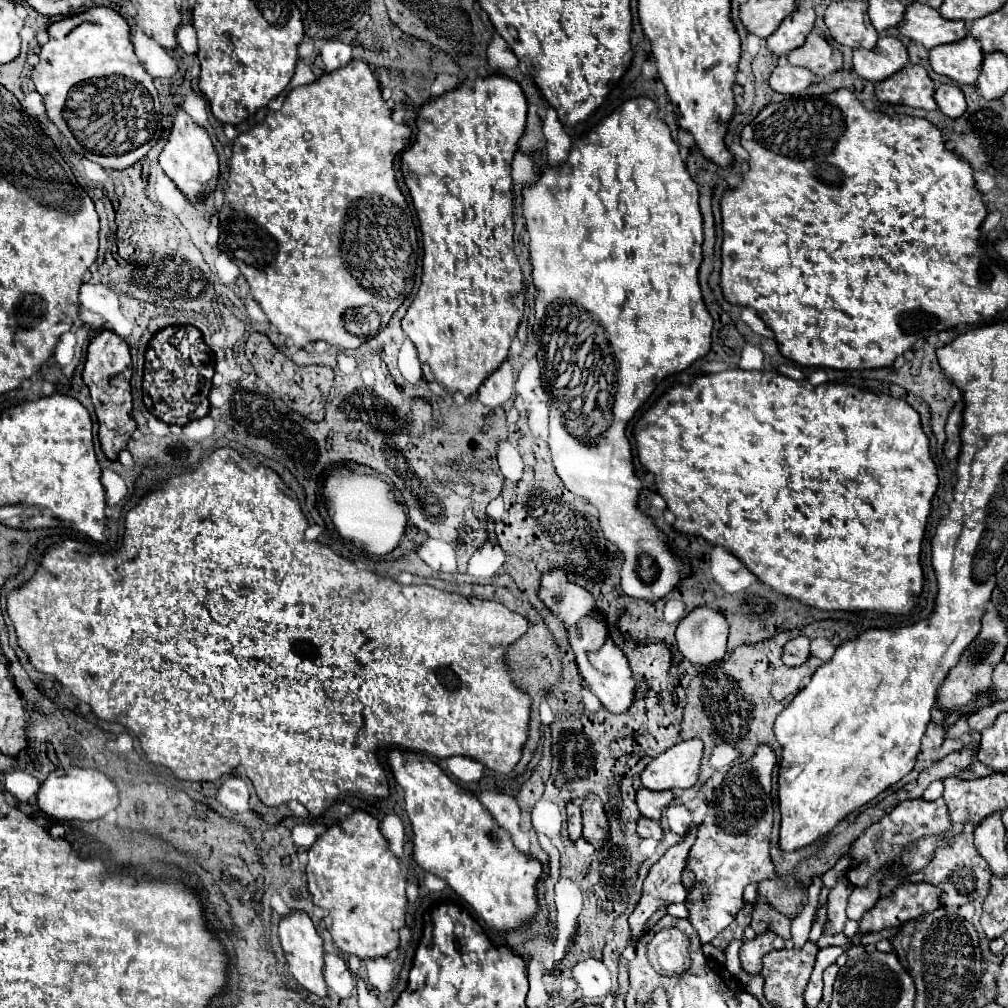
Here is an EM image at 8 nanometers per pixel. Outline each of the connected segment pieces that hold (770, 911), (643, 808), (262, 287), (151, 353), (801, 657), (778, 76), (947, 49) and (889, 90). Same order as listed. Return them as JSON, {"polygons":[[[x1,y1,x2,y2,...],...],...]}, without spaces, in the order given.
{"polygons":[[[756,905,754,907,754,915,752,915,752,923,750,927,760,933,760,931,766,931,766,929,772,929,774,933,778,933,782,939,790,939,790,919,784,917,782,913,774,911,774,907,770,905]],[[638,787,636,791,638,809,648,819,660,819,664,807,668,807,672,799,674,799,672,791,650,791,646,787]],[[352,59,346,67,340,67,332,73,324,73,310,85,296,87,288,93,280,111,270,111,260,125,240,133,232,143,232,159,230,159,230,177,226,189,226,205,222,209,222,243,220,251,226,253,242,271,250,295,262,307,272,325,286,337,288,347,304,347,312,341,326,341,338,349,356,349,366,343,370,337,378,335,382,327,388,325,392,313,402,305,402,301,410,295,414,285,416,261,418,261,418,237,414,221,410,221,410,207,400,193,394,179,394,157,404,151,410,143,410,129,398,125,390,119,390,109,384,105,380,95,380,87,370,67,364,61]],[[190,325,160,329,146,349,144,361,144,405,168,425,186,425,192,419,208,415,208,387,214,375,214,353,204,343,202,333]],[[800,635,796,639,790,639,786,645,784,645,784,651,782,651,782,661,786,665,802,665,810,655,810,639]],[[778,65,770,75,770,87,784,95,796,95,812,83,812,71,806,67]],[[966,35,956,43,934,47,928,59,930,59,930,67,936,73,946,75,958,83,976,83,982,69,984,51,978,39]],[[908,63,896,75,876,83,876,97,882,103,920,107,926,111,936,109,934,83,922,65]]]}

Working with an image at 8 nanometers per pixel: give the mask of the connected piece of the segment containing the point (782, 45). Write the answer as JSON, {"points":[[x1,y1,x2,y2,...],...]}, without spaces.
{"points":[[798,3,798,9,792,15,788,15,788,19,784,19,780,27,766,39,768,49,780,57,804,45,808,31,812,31,814,27,814,19,816,19,814,9,808,3]]}

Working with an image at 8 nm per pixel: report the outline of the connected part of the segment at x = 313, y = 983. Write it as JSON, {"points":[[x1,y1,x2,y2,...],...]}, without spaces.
{"points":[[292,911,288,915,284,915,280,919,280,927,278,927,278,935,280,935,280,945,282,951,286,955,290,973,296,977,296,981,308,989,310,993,316,993,320,997,326,995,326,983,322,977,322,967,324,967,324,949,322,949,322,939,316,933,316,927,312,923,312,919,308,917,308,913,304,911]]}

